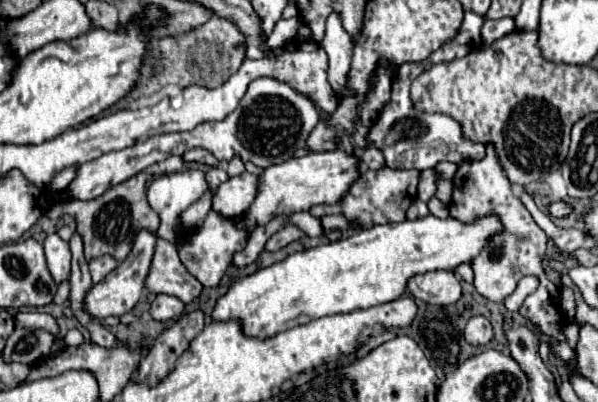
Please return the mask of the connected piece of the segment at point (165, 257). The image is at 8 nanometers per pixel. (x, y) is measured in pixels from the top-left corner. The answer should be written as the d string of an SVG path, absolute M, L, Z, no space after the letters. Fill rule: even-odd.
M160 237L156 241L156 253L146 279L146 289L154 295L174 295L186 305L202 293L202 285L198 283L198 279L194 279L194 275L190 275L186 267L182 267L176 245Z

